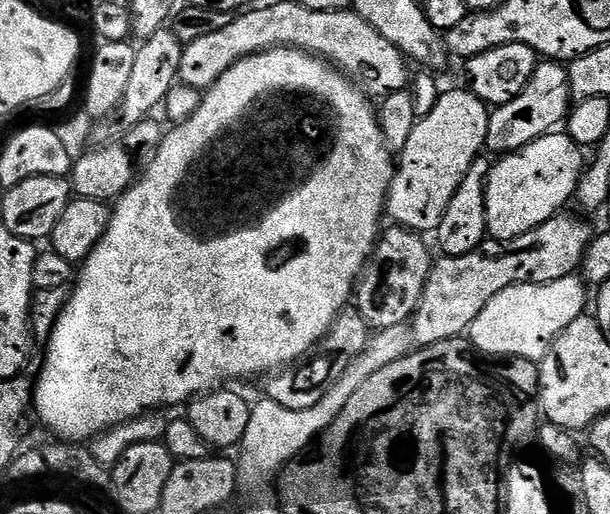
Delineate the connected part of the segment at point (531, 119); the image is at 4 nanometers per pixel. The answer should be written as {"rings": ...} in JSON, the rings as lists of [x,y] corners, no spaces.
{"rings":[[[560,62],[537,63],[530,82],[526,82],[526,86],[522,90],[522,94],[518,94],[518,98],[491,109],[488,118],[487,151],[507,154],[522,150],[530,142],[559,129],[565,123],[572,103],[567,67]]]}

